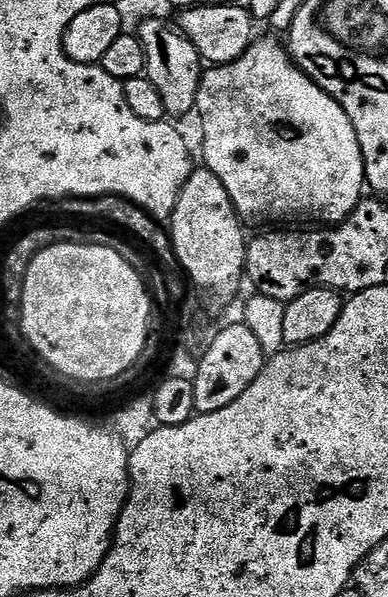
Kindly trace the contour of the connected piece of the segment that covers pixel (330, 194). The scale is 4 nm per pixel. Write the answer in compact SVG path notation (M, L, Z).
M256 38L250 49L245 54L232 63L212 66L204 70L203 80L197 93L197 116L203 122L203 159L202 162L217 177L221 177L221 185L225 185L225 193L233 201L235 211L244 224L267 223L263 225L279 225L282 219L316 219L314 222L319 225L334 225L343 223L353 213L353 209L364 198L365 180L367 170L363 164L363 150L357 141L357 133L353 129L353 121L341 109L341 105L329 93L322 91L319 86L312 81L292 58L290 50L278 43L278 38L273 39Z

